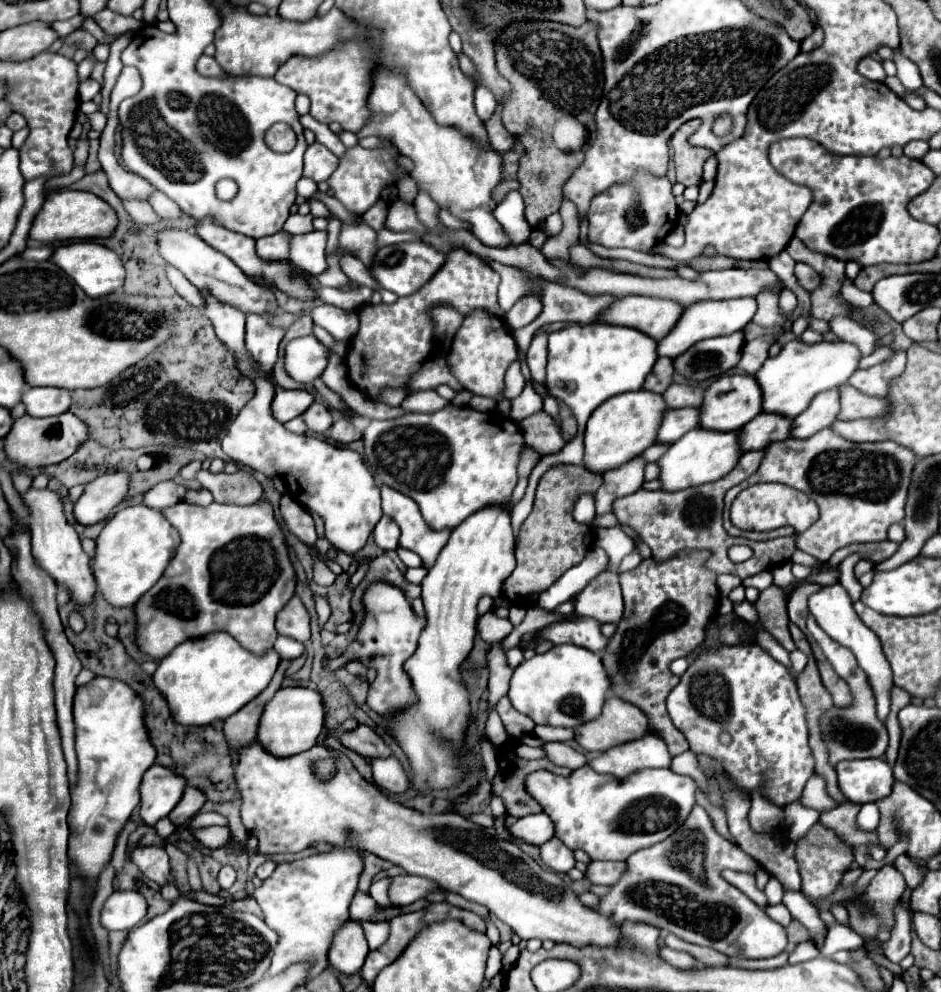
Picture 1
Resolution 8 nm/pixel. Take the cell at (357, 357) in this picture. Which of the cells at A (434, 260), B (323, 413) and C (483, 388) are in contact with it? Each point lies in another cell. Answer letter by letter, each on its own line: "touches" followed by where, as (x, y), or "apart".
A: touches (428, 281)
B: apart
C: touches (485, 311)

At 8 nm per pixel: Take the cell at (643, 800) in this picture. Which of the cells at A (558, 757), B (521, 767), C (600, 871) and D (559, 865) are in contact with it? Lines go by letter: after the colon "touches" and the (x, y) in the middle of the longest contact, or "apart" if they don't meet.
A: touches (580, 767)
B: touches (536, 771)
C: touches (608, 860)
D: touches (563, 843)

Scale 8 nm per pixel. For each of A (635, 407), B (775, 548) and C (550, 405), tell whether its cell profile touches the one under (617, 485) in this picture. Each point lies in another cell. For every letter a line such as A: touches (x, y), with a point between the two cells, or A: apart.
A: touches (621, 464)
B: touches (621, 496)
C: apart

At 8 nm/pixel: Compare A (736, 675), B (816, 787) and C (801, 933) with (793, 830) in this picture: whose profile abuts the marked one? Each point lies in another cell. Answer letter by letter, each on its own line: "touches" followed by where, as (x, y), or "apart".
A: touches (790, 803)
B: touches (808, 807)
C: apart

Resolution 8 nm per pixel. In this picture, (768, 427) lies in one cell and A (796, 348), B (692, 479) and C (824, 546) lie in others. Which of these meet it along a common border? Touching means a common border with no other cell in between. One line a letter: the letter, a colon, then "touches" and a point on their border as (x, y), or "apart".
A: touches (778, 412)
B: touches (739, 442)
C: touches (777, 441)

